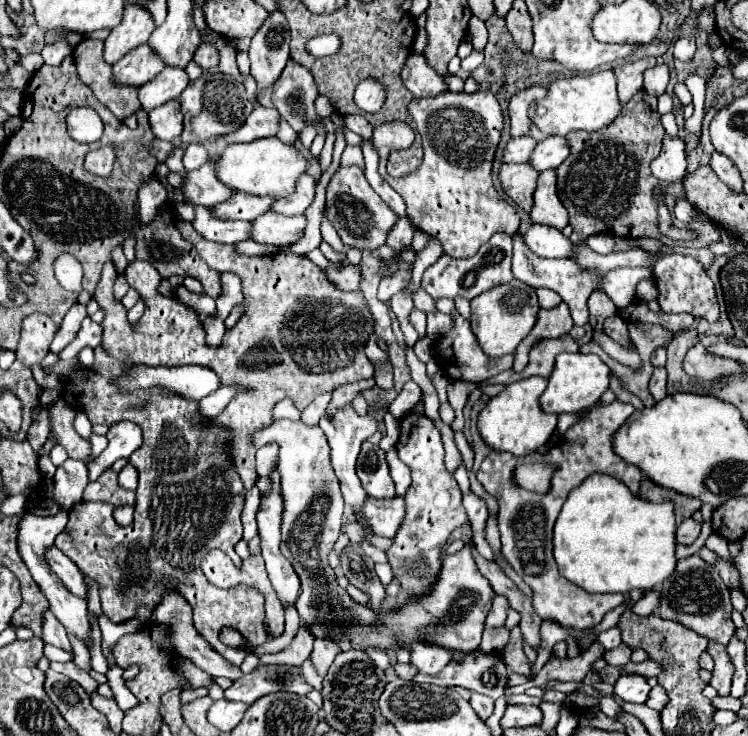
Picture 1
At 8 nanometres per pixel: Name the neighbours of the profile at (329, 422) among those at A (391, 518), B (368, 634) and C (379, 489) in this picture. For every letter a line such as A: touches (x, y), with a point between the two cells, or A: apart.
A: touches (360, 505)
B: touches (331, 465)
C: touches (356, 471)

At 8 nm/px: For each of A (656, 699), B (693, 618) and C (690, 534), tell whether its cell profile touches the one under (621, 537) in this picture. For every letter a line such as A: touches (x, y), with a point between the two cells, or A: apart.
A: apart
B: touches (670, 575)
C: touches (675, 534)

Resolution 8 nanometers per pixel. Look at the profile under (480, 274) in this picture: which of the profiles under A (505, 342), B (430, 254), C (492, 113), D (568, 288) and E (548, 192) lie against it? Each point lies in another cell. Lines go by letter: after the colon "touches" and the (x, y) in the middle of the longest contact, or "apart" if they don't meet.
A: touches (491, 288)
B: touches (427, 267)
C: touches (479, 248)
D: touches (511, 258)
E: apart

